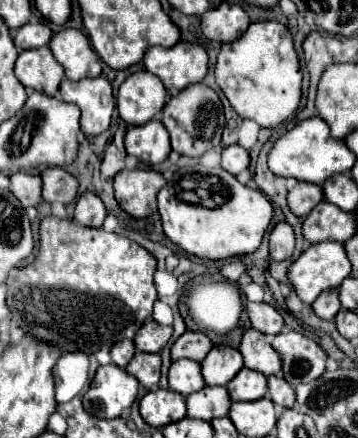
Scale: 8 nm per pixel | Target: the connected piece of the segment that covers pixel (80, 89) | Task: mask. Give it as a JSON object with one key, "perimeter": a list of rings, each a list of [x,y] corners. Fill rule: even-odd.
{"perimeter":[[[103,75],[83,81],[63,79],[59,85],[59,97],[81,109],[81,131],[85,135],[99,135],[109,129],[115,97],[111,83]]]}

